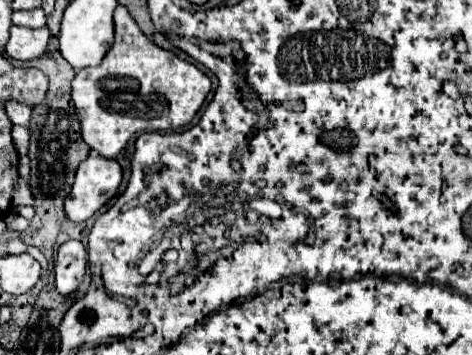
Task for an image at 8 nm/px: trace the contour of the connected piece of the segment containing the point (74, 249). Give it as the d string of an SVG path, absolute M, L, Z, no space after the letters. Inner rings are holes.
M66 241L58 249L58 257L54 263L58 293L62 295L76 293L84 283L86 265L88 265L88 257L82 241Z

